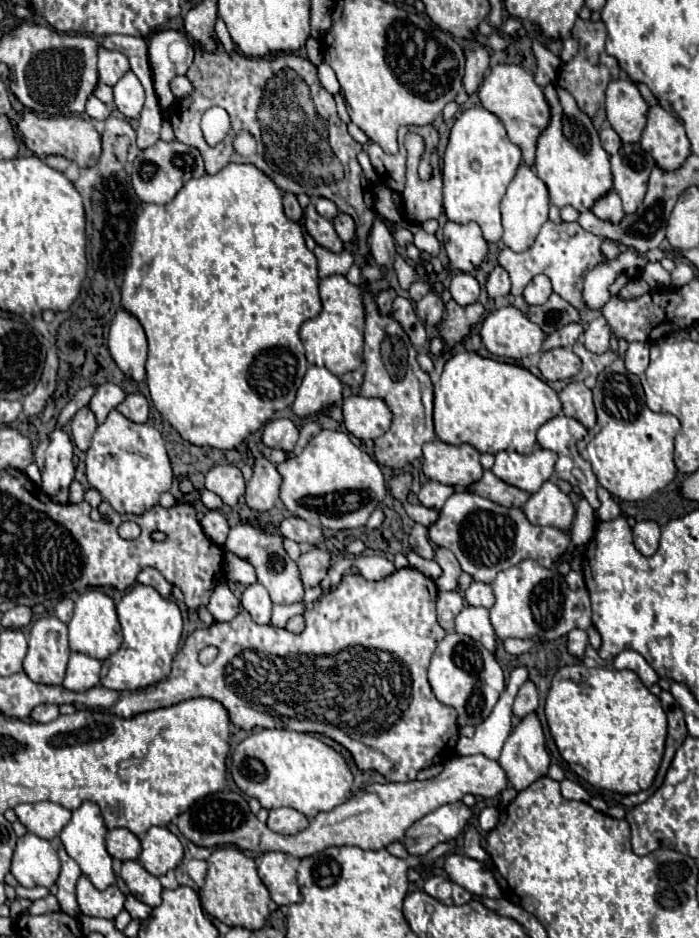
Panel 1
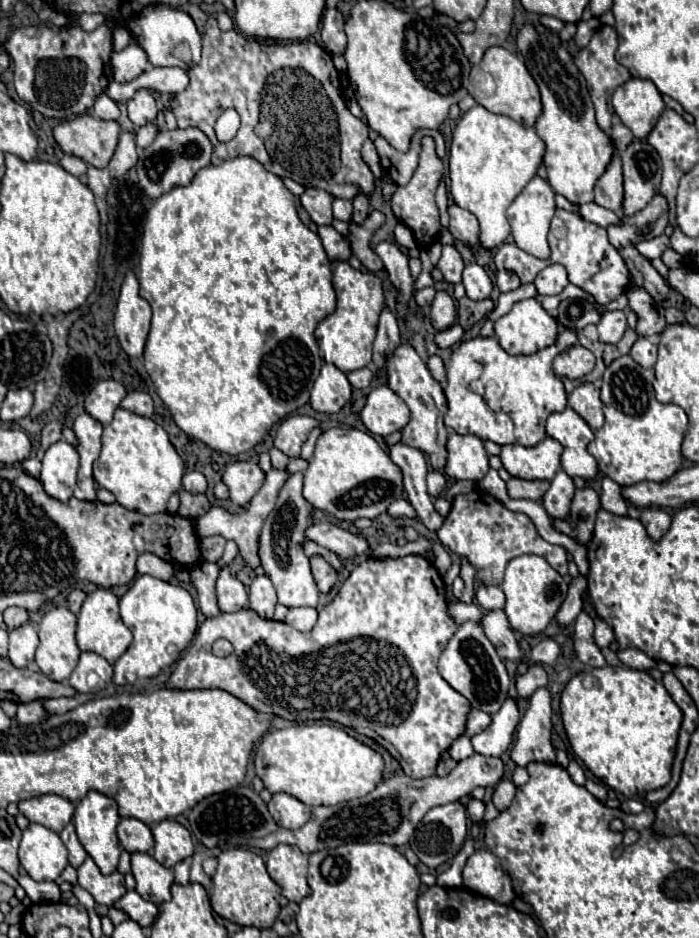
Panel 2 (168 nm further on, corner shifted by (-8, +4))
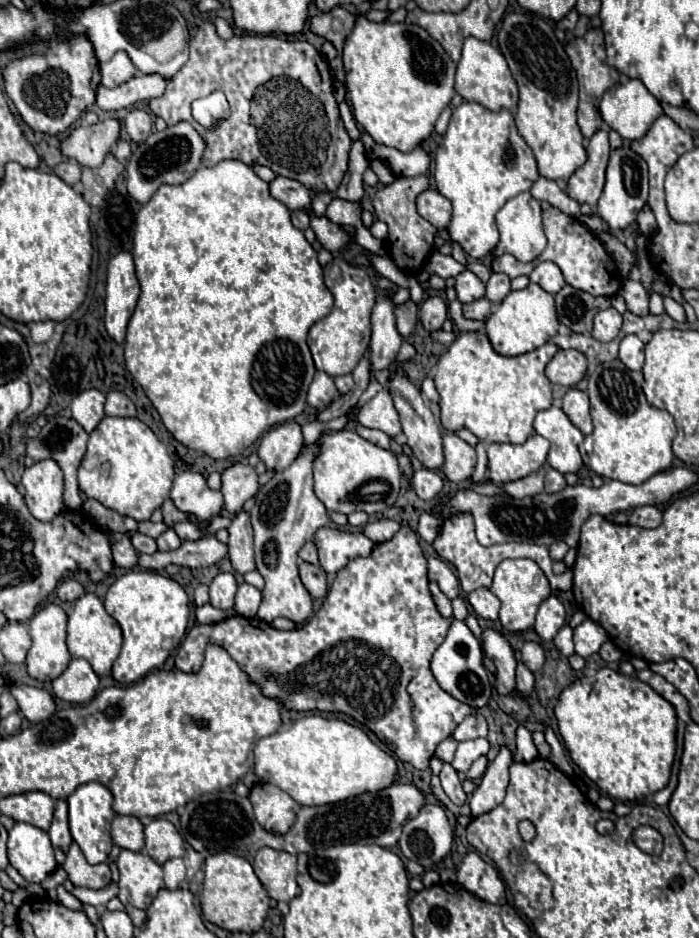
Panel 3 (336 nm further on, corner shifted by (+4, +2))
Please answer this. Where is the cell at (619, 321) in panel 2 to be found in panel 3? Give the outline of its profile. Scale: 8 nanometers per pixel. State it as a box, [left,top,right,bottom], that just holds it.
[592,307,622,343]

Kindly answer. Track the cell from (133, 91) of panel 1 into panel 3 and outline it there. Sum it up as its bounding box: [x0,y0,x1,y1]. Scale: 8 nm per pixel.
[124,109,152,143]

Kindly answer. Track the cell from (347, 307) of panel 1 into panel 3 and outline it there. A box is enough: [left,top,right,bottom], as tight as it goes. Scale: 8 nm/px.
[308,259,376,377]

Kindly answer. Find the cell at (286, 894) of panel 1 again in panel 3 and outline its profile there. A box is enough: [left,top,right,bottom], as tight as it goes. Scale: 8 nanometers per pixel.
[254,847,300,901]

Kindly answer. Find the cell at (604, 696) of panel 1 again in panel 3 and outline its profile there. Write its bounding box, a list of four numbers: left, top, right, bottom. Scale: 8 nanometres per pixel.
[554,667,676,801]

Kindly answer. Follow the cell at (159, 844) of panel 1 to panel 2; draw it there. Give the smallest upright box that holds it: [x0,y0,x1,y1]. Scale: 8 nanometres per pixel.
[154,819,194,867]

